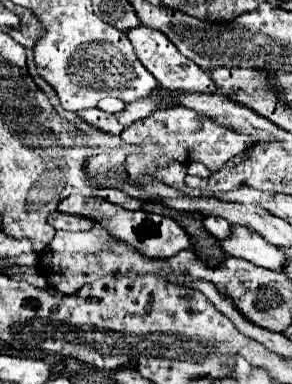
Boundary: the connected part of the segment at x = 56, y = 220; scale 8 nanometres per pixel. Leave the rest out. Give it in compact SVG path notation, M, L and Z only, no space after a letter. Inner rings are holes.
M60 211L50 213L48 223L50 223L54 229L64 229L64 231L88 231L88 229L92 229L94 225L98 225L96 219L82 217L82 215L66 215L66 213L60 213Z

